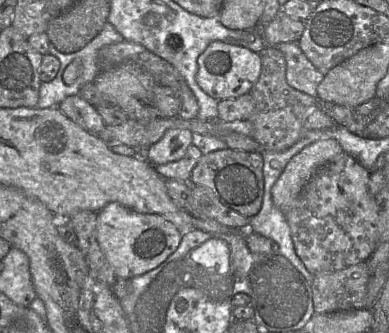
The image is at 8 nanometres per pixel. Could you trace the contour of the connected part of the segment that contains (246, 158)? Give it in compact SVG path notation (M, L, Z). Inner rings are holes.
M223 149L203 154L192 170L189 182L213 191L220 202L242 216L252 218L260 211L264 196L264 159L259 151Z

